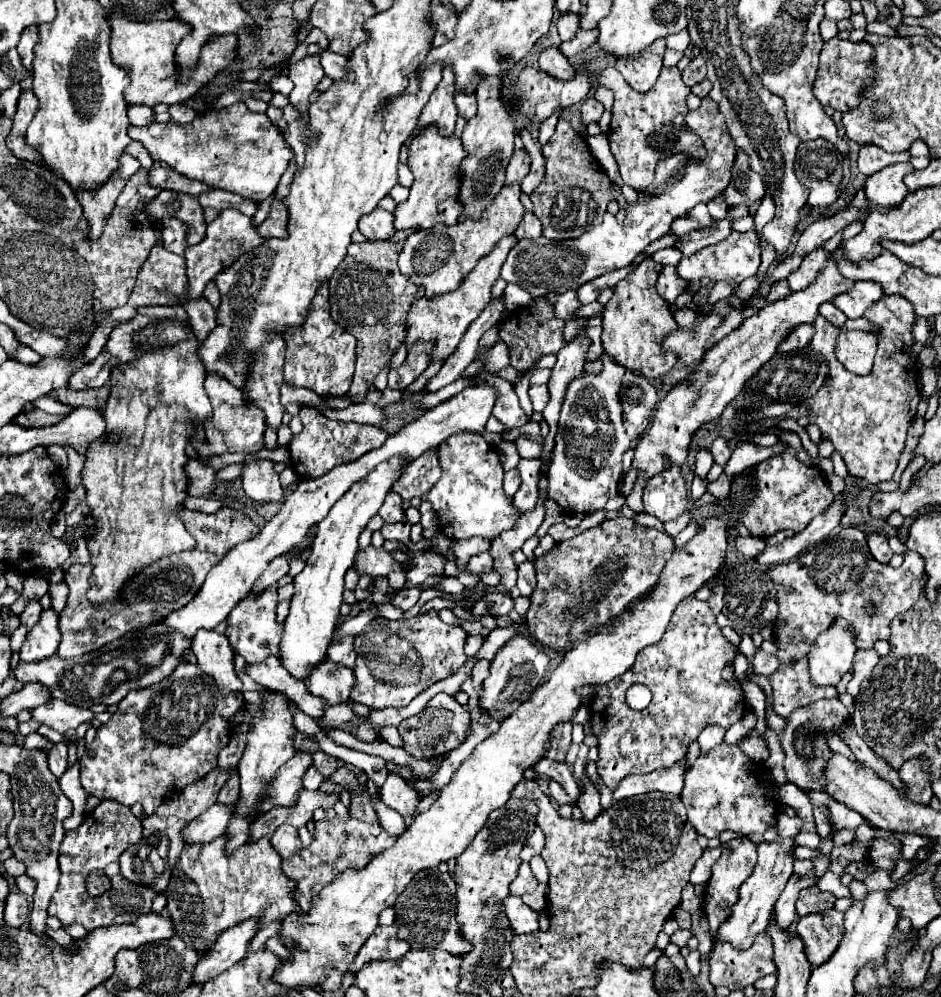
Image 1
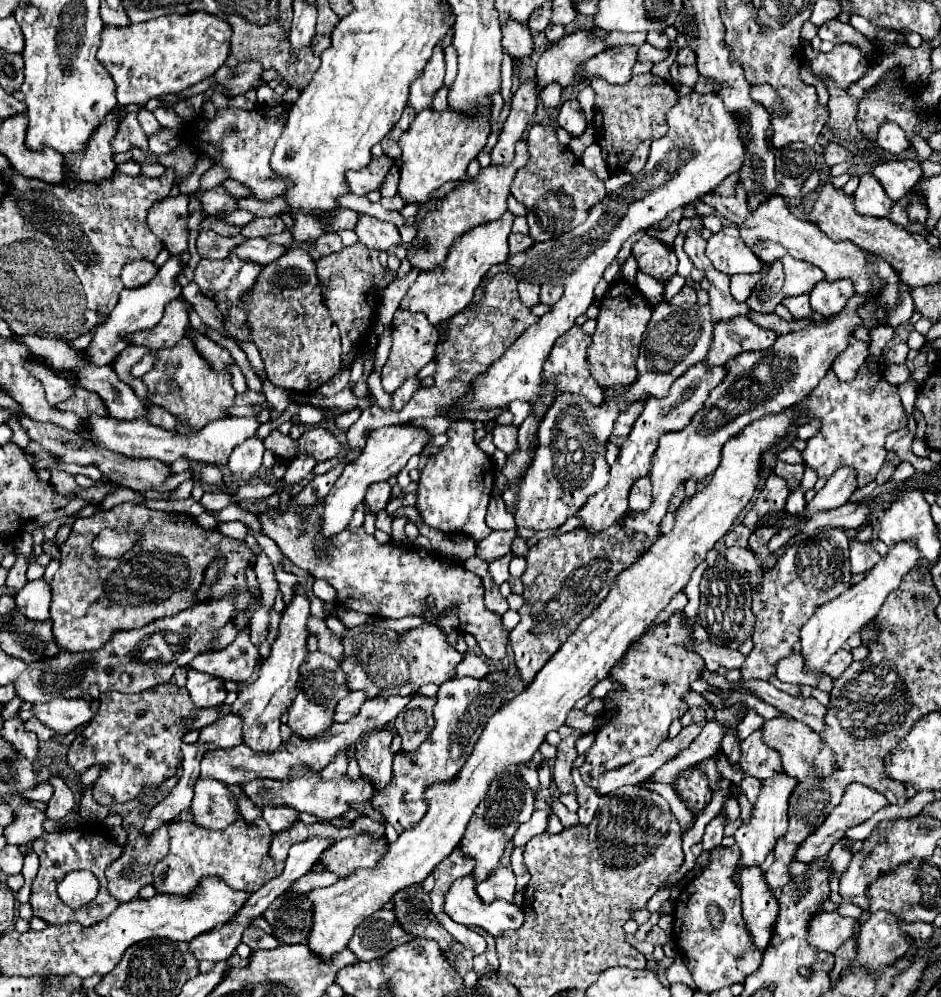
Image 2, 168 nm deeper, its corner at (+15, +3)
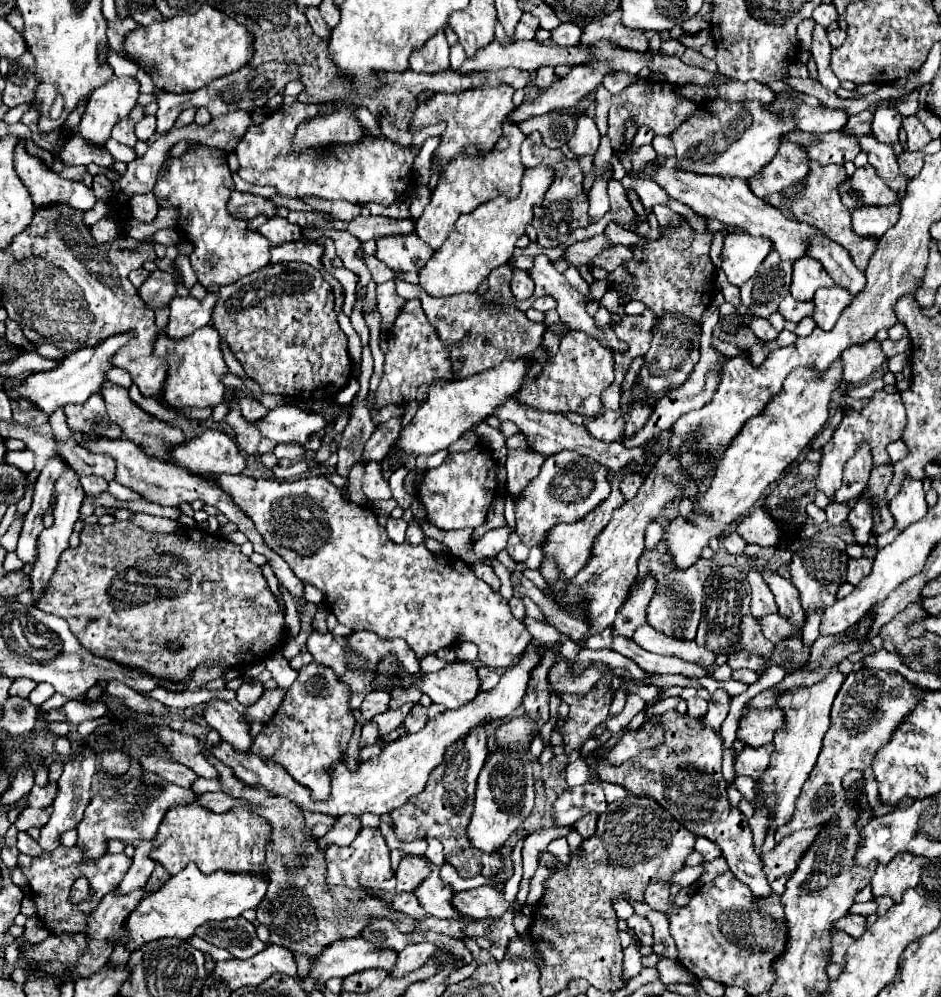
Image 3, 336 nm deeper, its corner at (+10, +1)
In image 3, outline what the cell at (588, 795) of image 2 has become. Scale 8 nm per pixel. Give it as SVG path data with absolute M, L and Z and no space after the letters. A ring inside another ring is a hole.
M589 814L589 816L581 818L581 820L575 824L575 830L577 830L583 838L589 838L589 836L595 832L595 822L597 822L597 814Z

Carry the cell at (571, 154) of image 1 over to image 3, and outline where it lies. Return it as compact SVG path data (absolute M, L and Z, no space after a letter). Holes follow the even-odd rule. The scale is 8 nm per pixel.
M533 132L527 136L527 140L521 146L521 158L523 158L523 166L525 168L533 168L533 166L549 166L555 170L553 176L553 184L549 186L549 190L545 192L545 198L541 202L541 206L535 206L535 216L533 216L533 226L537 230L537 240L543 248L557 248L561 246L573 230L589 226L591 224L591 216L587 214L589 210L589 198L587 192L583 188L583 170L579 166L577 160L567 160L563 156L561 150L551 150L543 144L541 134Z

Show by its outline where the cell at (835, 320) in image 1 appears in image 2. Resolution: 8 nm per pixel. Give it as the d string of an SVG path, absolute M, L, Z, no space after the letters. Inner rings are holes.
M806 294L804 296L796 296L796 298L784 298L782 306L786 306L792 312L794 320L802 320L808 314L812 314L812 308L808 304L808 296Z

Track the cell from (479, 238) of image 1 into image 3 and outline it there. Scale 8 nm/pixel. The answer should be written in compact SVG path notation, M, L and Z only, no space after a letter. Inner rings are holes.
M505 122L503 124L503 134L509 138L509 148L497 152L491 150L485 158L457 158L449 164L449 174L445 178L439 178L437 188L431 194L431 202L427 204L423 216L415 224L417 236L427 242L433 250L439 250L447 236L455 230L455 222L461 214L469 214L477 206L505 194L509 200L517 198L521 190L521 178L523 178L523 162L519 148L525 140L525 134L519 130L517 124Z

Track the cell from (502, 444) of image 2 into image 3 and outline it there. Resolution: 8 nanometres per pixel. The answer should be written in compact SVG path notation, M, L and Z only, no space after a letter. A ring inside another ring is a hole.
M511 448L507 454L507 492L517 498L531 478L539 474L545 456L537 454L533 448Z

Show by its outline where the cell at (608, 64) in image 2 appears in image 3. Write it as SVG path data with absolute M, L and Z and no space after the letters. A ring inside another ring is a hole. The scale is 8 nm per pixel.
M599 62L595 66L593 64L573 66L565 78L555 80L553 86L549 86L549 90L545 90L533 102L523 102L519 108L513 110L513 114L509 118L511 118L511 122L521 122L531 116L547 114L551 110L573 108L585 96L595 92L607 74L615 74L613 66L609 66L607 62Z

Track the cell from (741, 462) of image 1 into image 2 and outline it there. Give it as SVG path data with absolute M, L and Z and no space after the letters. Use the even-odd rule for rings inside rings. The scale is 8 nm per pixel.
M789 447L784 450L781 455L777 454L777 460L784 461L789 464L802 464L802 452L793 447Z

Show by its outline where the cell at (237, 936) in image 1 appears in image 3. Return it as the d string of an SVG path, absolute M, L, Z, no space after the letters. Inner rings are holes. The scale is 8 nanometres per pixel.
M341 816L335 820L335 824L331 826L331 830L323 836L323 838L317 838L317 846L321 850L327 850L331 844L337 844L337 846L349 846L357 832L361 830L361 824L359 824L359 816Z

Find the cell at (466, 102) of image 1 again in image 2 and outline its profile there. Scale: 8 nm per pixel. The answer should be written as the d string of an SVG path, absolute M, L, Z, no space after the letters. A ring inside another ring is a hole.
M452 44L448 46L448 48L444 48L444 57L445 57L445 77L444 84L446 84L446 88L450 88L452 86L452 82L454 82L454 78L457 75L457 52L456 48L452 48Z

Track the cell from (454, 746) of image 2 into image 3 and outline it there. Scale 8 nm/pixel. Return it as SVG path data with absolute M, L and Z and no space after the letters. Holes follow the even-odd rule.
M487 724L475 726L469 730L467 736L453 742L453 746L445 752L445 786L443 786L443 772L439 776L431 776L425 790L417 796L411 796L407 804L389 812L393 830L401 842L413 842L421 838L437 838L445 844L445 862L453 864L461 878L471 878L477 874L493 876L501 866L501 854L485 854L469 844L465 834L469 818L473 814L473 800L475 800L475 786L477 776L485 764L489 754L487 750Z

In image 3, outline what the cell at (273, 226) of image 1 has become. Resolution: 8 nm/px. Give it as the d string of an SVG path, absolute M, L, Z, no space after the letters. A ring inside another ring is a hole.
M279 216L269 218L257 232L263 234L271 242L271 246L279 246L279 244L291 242L291 240L301 240L301 228Z

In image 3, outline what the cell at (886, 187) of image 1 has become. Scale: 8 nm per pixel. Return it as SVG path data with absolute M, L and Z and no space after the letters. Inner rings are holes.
M861 206L853 210L853 230L861 236L881 238L899 218L899 206Z

